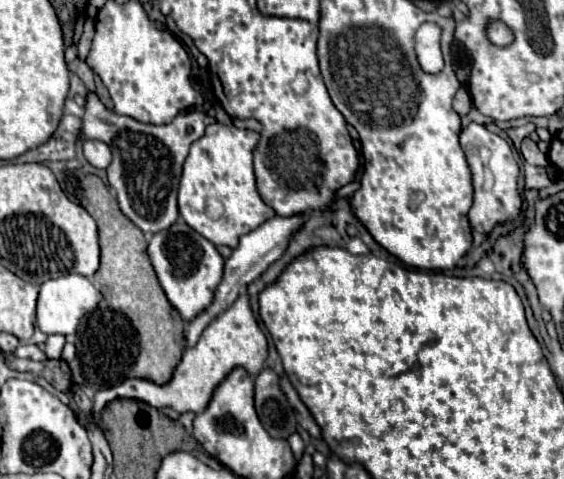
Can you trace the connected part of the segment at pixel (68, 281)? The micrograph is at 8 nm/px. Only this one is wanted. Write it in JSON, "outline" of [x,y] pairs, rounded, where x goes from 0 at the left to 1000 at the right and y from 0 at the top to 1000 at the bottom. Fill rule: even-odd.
{"outline":[[[115,572],[108,580],[87,585],[69,605],[66,626],[66,681],[80,697],[133,697],[144,664],[168,647],[179,626],[179,610],[165,597],[165,589],[144,572]]]}

